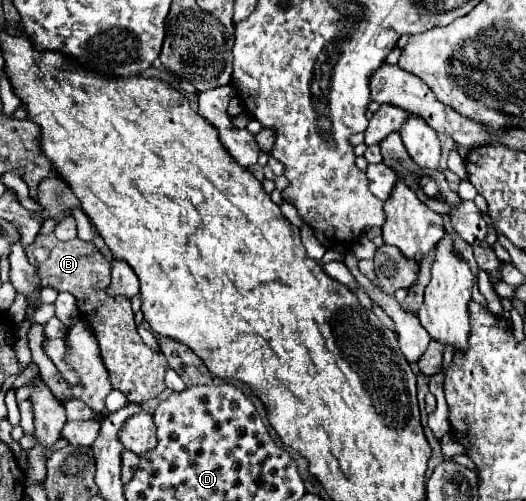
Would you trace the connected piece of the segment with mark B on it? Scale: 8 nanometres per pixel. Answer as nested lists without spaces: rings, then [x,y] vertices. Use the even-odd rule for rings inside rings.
[[[39,234],[35,236],[33,244],[25,248],[25,252],[31,264],[39,268],[43,286],[67,290],[77,298],[81,320],[91,326],[91,332],[99,342],[99,354],[109,372],[111,386],[123,392],[135,404],[157,398],[165,390],[163,378],[167,360],[163,354],[151,350],[137,334],[131,302],[125,296],[109,296],[105,292],[111,280],[111,266],[105,256],[93,246],[93,242],[83,242],[79,238],[61,242],[55,234]]]

